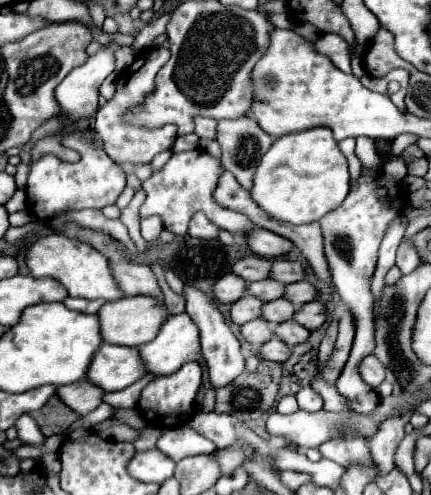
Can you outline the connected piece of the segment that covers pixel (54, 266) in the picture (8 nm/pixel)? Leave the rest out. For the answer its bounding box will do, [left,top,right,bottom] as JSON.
[27,235,123,301]

